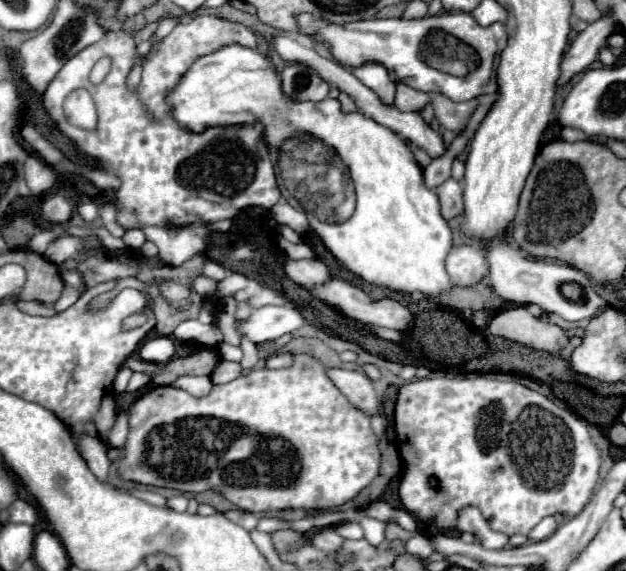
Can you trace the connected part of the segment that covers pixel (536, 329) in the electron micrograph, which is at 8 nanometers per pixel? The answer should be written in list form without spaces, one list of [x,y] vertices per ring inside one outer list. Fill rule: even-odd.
[[[523,306],[501,310],[487,326],[487,334],[521,342],[525,346],[545,350],[549,354],[559,354],[569,342],[569,336],[563,328],[559,328],[557,324],[543,322],[541,318],[535,318],[533,322],[533,314],[529,314]],[[549,340],[551,348],[547,348]]]

